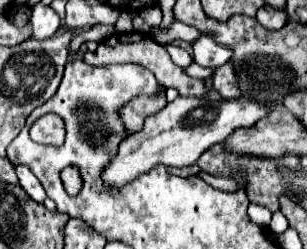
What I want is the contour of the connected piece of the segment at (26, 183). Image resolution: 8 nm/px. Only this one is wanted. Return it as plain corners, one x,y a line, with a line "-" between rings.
16,166
16,174
20,180
20,186
28,192
28,196
32,200
36,200
38,204
42,204
46,200
46,192
44,192
40,180
30,172
30,168
28,166

